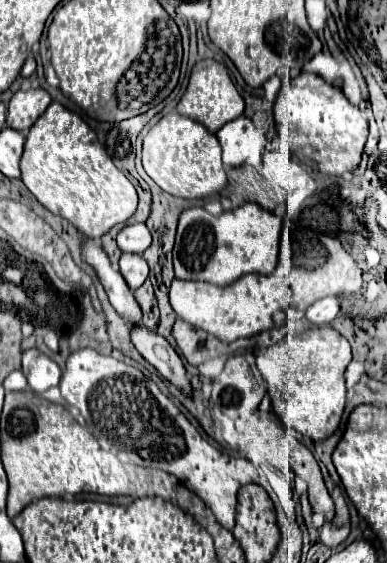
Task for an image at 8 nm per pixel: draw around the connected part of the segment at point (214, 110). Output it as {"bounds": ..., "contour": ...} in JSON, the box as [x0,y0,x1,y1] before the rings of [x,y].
{"bounds":[177,59,245,133],"contour":[[[203,59],[199,63],[195,63],[191,77],[189,77],[189,85],[185,95],[181,97],[177,111],[185,117],[191,117],[199,123],[203,123],[211,133],[217,133],[225,123],[237,119],[245,109],[243,97],[237,93],[235,85],[229,79],[229,73],[225,69],[225,65],[213,61],[213,59]]]}

